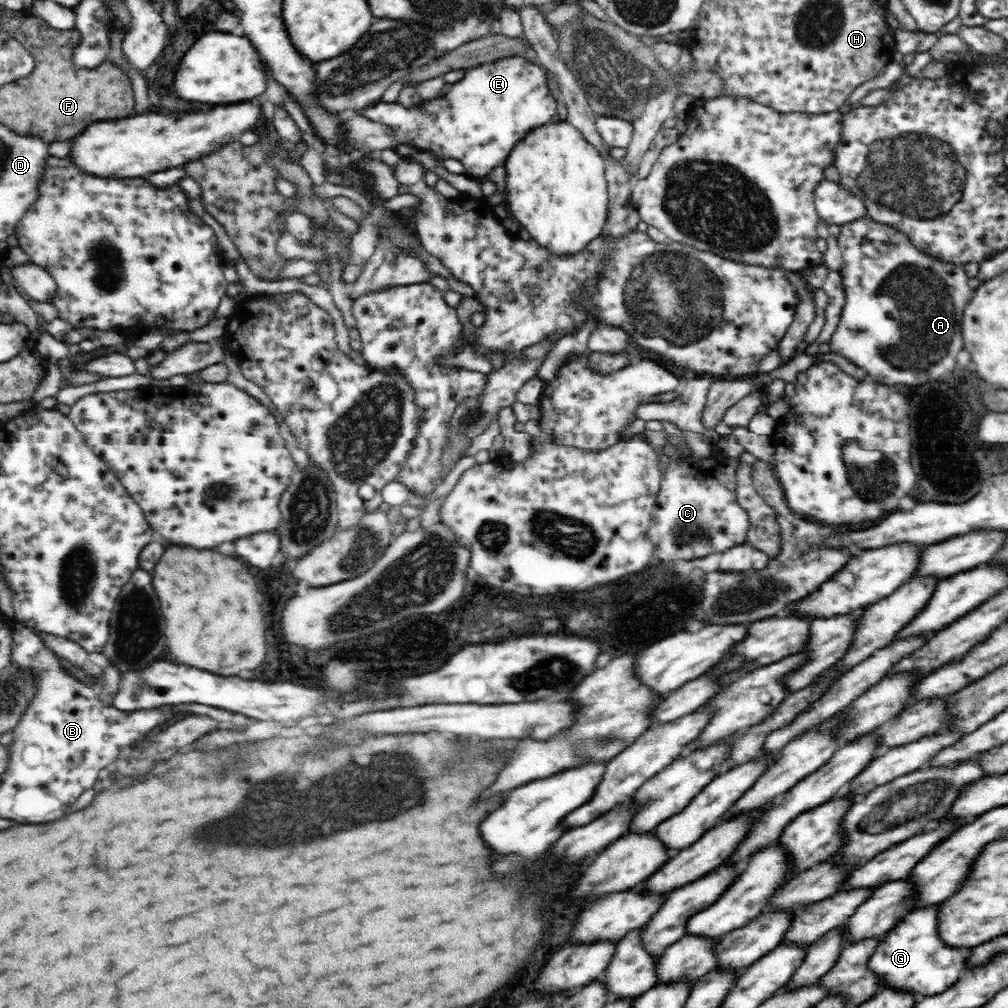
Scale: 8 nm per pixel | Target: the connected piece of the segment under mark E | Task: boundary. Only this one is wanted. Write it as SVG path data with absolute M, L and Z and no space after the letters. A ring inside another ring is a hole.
M521 56L504 57L482 63L467 69L458 82L445 83L439 93L430 100L420 100L417 104L404 107L401 103L379 100L373 107L359 112L370 122L384 124L397 136L400 149L414 147L420 151L432 152L443 159L456 159L464 165L465 175L472 178L488 177L496 168L504 166L510 151L522 136L535 127L546 124L556 114L558 102L549 87L549 70L540 63Z

